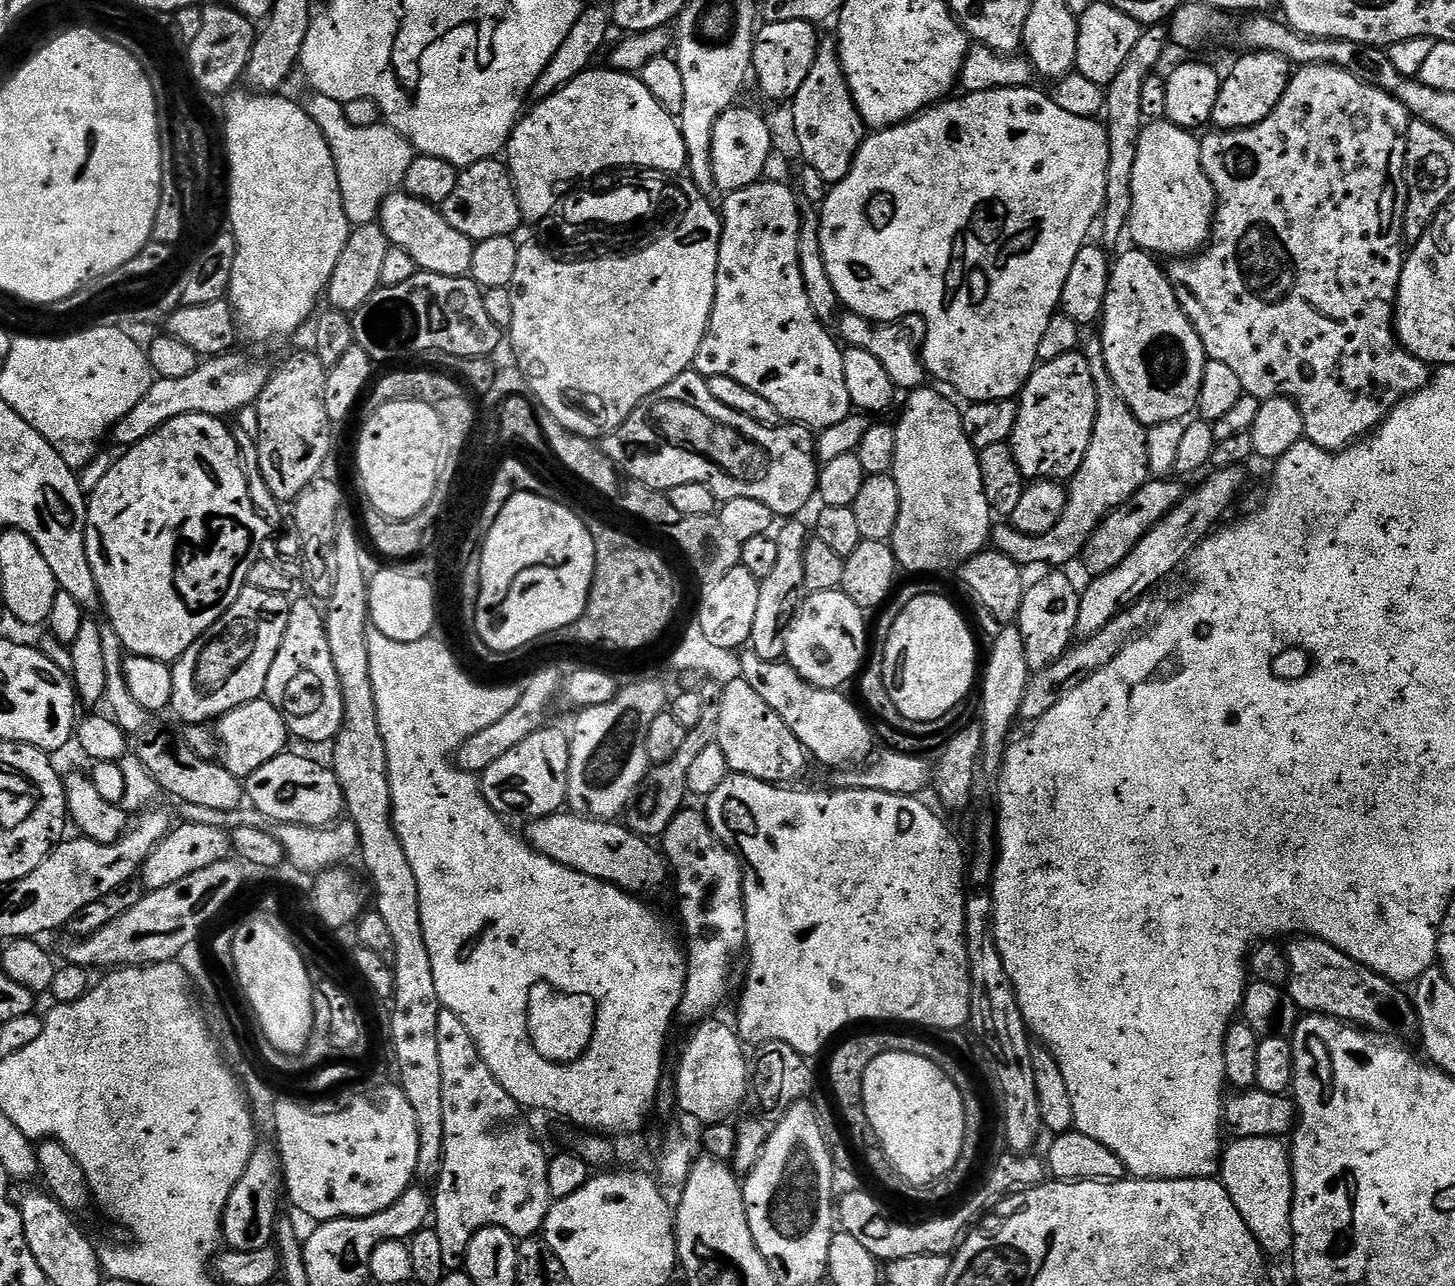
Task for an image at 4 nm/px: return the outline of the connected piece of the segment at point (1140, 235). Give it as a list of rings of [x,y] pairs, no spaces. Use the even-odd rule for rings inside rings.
[[[1167,118],[1155,122],[1145,123],[1144,129],[1140,132],[1140,141],[1138,142],[1138,158],[1134,158],[1134,206],[1130,206],[1128,215],[1127,235],[1132,235],[1132,240],[1137,249],[1143,250],[1149,254],[1155,254],[1157,257],[1165,258],[1188,258],[1193,254],[1199,253],[1212,238],[1212,224],[1216,218],[1216,191],[1210,182],[1210,178],[1204,172],[1202,166],[1202,154],[1200,153],[1200,140],[1197,139],[1189,129],[1180,128],[1176,124],[1170,123]]]

